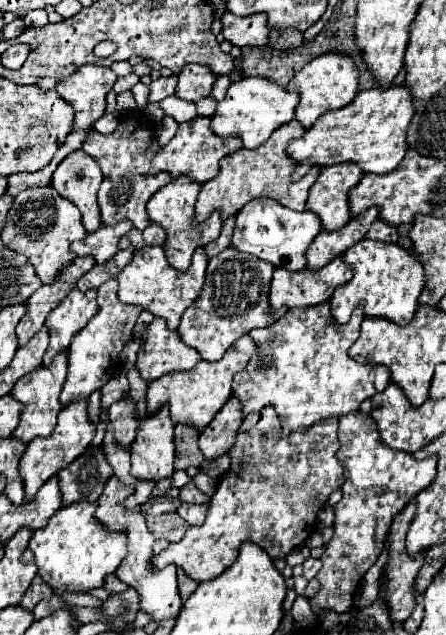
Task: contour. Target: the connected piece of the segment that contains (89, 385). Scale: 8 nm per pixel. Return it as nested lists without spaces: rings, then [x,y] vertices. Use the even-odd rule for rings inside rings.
[[[110,278],[108,282],[104,282],[98,288],[98,306],[100,310],[94,314],[92,322],[88,322],[88,326],[84,326],[70,342],[68,348],[68,376],[60,394],[60,402],[68,404],[72,400],[78,398],[88,398],[94,390],[102,388],[104,382],[108,382],[108,378],[112,378],[112,374],[116,374],[122,366],[120,360],[120,352],[124,350],[126,342],[132,338],[132,330],[134,324],[142,312],[140,306],[132,306],[132,304],[122,304],[118,300],[118,280]]]

